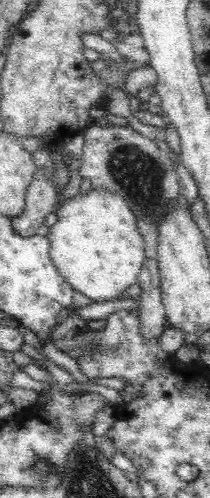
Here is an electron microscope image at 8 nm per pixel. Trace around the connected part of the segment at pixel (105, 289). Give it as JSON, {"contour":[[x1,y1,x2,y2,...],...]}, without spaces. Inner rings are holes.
{"contour":[[92,190,74,200,64,202,56,212,58,222,49,228,49,255,58,272,72,285,74,290,89,298,91,302,106,302,118,298,130,286,137,283,144,259,144,240,138,232,133,211,126,201,114,191]]}

